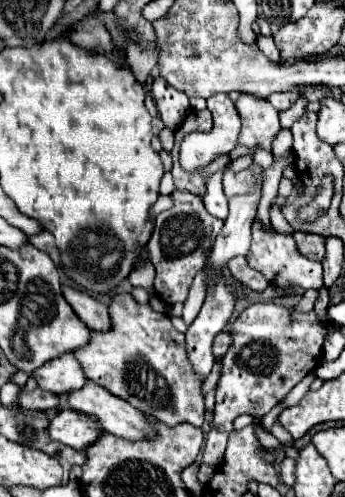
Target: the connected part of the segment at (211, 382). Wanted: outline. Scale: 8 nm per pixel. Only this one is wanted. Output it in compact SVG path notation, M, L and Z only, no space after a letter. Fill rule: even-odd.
M218 361L214 363L214 366L211 370L211 373L209 376L205 379L203 386L202 386L202 392L203 394L207 394L209 391L216 388L217 382L220 378L221 373L221 366Z

